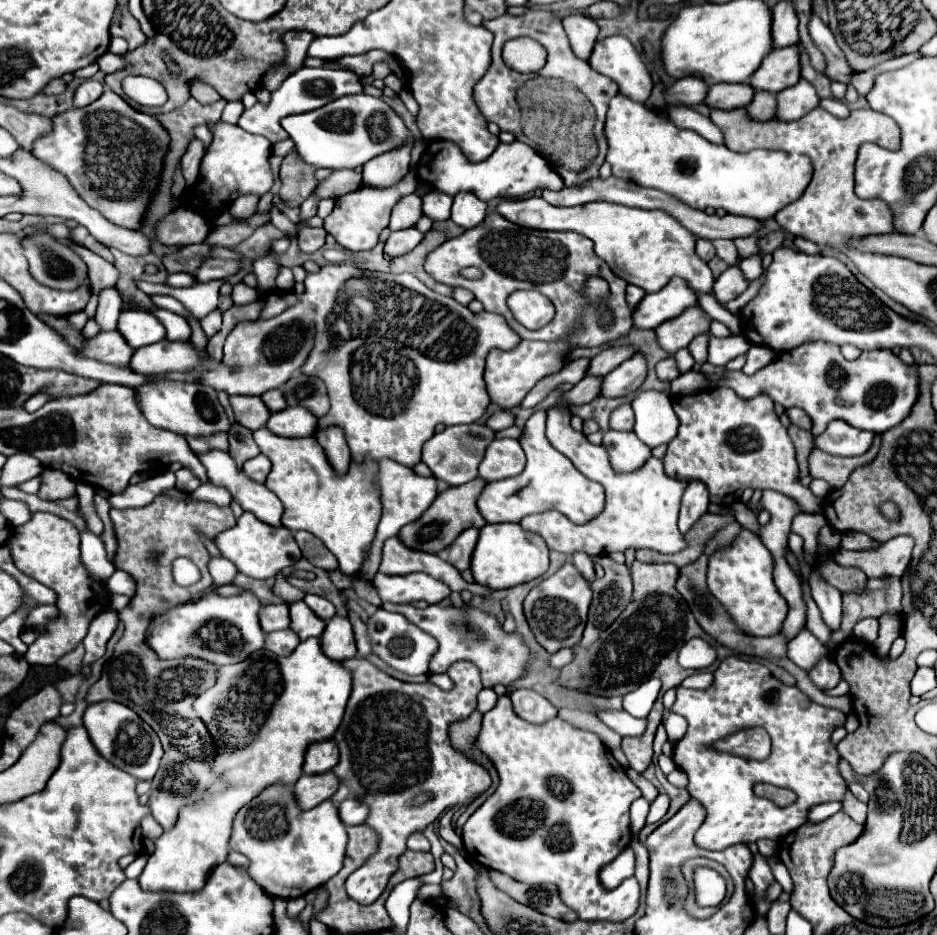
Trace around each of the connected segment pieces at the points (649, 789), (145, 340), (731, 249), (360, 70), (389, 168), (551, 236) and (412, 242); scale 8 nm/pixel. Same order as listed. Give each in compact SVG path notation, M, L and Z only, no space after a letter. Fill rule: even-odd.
M628 770L628 778L632 778L634 782L638 782L638 784L640 784L642 796L644 796L648 802L652 802L652 800L658 796L658 790L654 788L654 784L652 784L652 782L648 782L642 774L638 774L638 772L634 772L634 770Z
M128 310L120 314L118 330L128 338L132 348L142 348L166 338L166 328L162 322L144 310Z
M712 240L712 244L716 248L716 256L726 260L730 266L736 266L740 262L740 254L732 240Z
M370 50L370 52L364 52L364 54L358 54L358 56L344 56L344 58L338 58L336 60L336 66L338 68L348 68L356 74L360 74L360 78L366 78L372 74L372 66L378 62L378 60L388 60L390 66L394 68L396 74L402 74L402 66L396 58L392 58L390 54L386 54L384 50Z
M406 144L368 160L368 164L362 168L364 184L374 188L388 188L404 178L410 164L410 148L412 146Z
M490 212L480 226L466 230L458 238L446 240L442 246L432 250L424 264L426 272L432 274L434 280L448 284L452 288L462 286L474 292L476 300L484 304L486 312L494 312L506 318L508 326L516 330L516 334L524 340L558 340L566 338L578 348L584 346L602 346L608 344L624 334L630 332L632 320L630 320L630 306L626 304L626 286L628 282L618 278L610 266L594 254L594 244L586 236L580 236L576 232L542 232L542 230L530 230L520 228L506 220L504 216ZM466 266L476 266L482 270L482 276L478 280L466 280L460 276L460 270ZM590 276L600 276L610 284L610 296L608 296L608 310L612 312L612 322L608 326L600 326L596 316L596 306L584 298L584 284ZM520 288L534 288L548 296L552 304L556 306L556 316L550 324L546 324L540 330L528 330L522 324L518 324L512 316L512 312L506 306L506 298Z
M408 228L408 230L402 230L402 232L392 232L390 238L384 244L384 254L388 254L390 258L408 254L408 252L412 252L420 244L422 236L424 234L418 232L416 228Z

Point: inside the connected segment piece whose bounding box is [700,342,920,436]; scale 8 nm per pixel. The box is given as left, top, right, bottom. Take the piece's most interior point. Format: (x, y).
(816, 377)

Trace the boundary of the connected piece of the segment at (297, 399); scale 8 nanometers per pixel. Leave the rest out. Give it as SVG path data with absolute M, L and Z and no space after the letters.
M296 372L284 386L282 386L288 406L306 406L318 418L326 416L330 410L330 400L326 392L326 384L316 376L306 376Z

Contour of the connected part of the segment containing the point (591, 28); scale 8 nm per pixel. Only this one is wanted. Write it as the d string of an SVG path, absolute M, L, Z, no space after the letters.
M582 14L568 16L562 22L564 22L564 30L568 34L572 52L578 58L582 58L584 62L588 62L588 58L592 54L592 48L594 48L594 42L596 42L596 36L598 36L596 22L588 16L582 16Z

